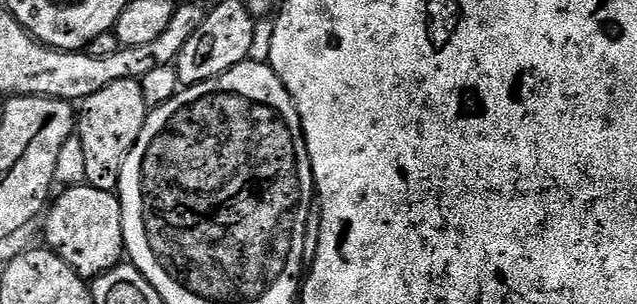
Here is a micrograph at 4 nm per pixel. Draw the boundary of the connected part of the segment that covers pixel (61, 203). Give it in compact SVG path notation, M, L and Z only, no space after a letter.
M88 185L66 186L61 192L58 199L56 196L52 200L44 216L44 246L67 261L67 265L71 265L71 269L86 281L95 280L103 273L122 266L126 254L120 198L112 191Z

